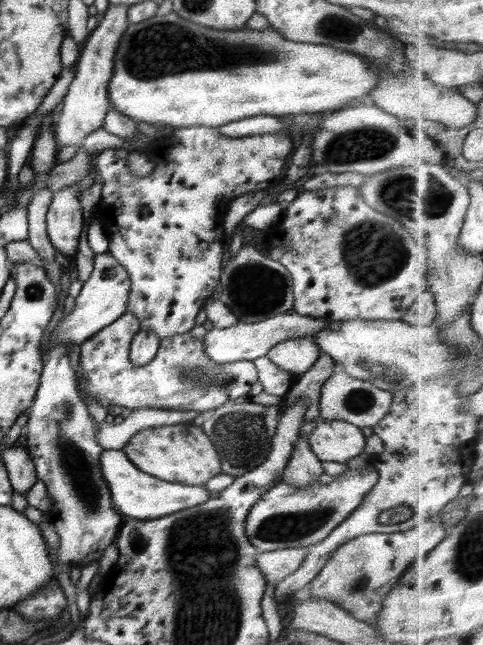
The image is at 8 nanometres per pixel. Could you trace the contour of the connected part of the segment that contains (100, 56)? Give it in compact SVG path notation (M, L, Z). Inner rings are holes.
M108 5L102 21L90 32L84 50L73 66L74 79L62 99L62 108L56 115L55 140L58 148L70 144L83 144L86 136L104 126L106 111L110 108L108 84L114 72L114 57L124 32L129 27L128 5Z

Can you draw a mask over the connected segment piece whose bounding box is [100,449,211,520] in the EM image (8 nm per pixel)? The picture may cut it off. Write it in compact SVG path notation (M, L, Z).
M123 449L106 450L100 456L100 471L108 483L115 510L132 516L132 518L161 518L169 514L195 507L210 499L211 492L205 485L188 486L187 484L173 483L160 480L147 472L142 472L124 454Z

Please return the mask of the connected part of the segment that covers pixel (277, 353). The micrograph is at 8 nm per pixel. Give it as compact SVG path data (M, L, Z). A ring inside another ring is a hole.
M312 336L284 340L274 345L267 357L295 378L302 376L321 356Z

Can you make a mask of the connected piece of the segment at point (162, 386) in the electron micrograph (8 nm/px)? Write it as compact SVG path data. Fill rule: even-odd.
M125 313L120 316L115 322L108 325L107 327L102 328L100 332L96 332L92 338L88 340L84 340L84 344L80 347L80 365L82 365L82 372L84 374L85 380L80 381L81 378L77 374L77 379L79 382L79 393L82 394L82 397L94 397L98 400L100 405L108 408L110 405L116 406L125 406L126 408L140 408L140 407L148 407L148 408L160 408L166 410L175 410L175 411L190 411L196 410L203 414L208 414L212 410L218 408L220 405L224 403L228 403L230 401L234 401L235 399L243 400L249 397L249 393L253 384L259 381L257 376L257 370L255 364L251 361L242 360L240 362L228 362L226 364L214 364L206 354L204 354L204 342L199 341L198 338L192 338L192 334L186 332L181 335L172 336L172 338L164 338L159 344L159 349L157 353L154 355L154 358L145 364L144 366L136 366L136 364L132 364L132 360L130 360L130 343L132 343L133 336L140 330L139 321L129 313Z

